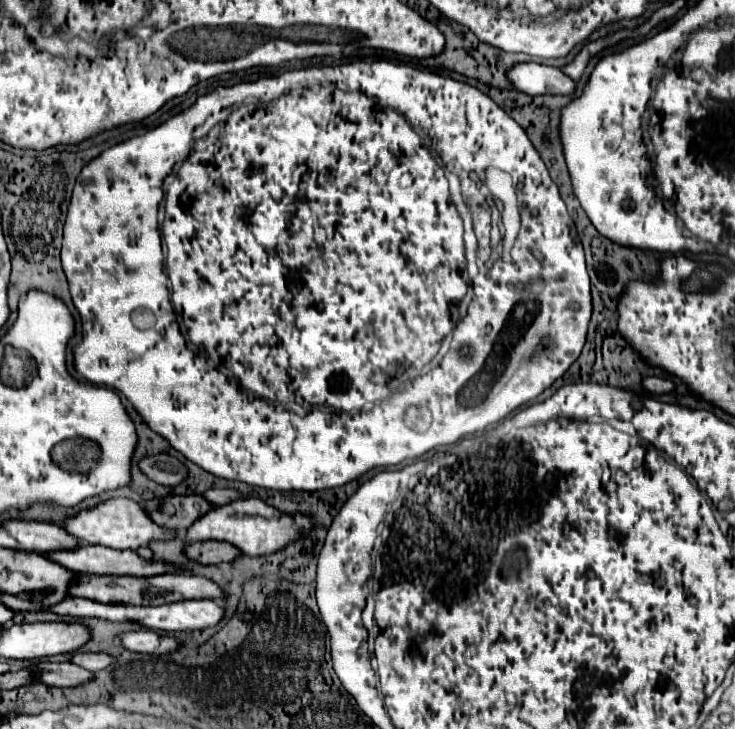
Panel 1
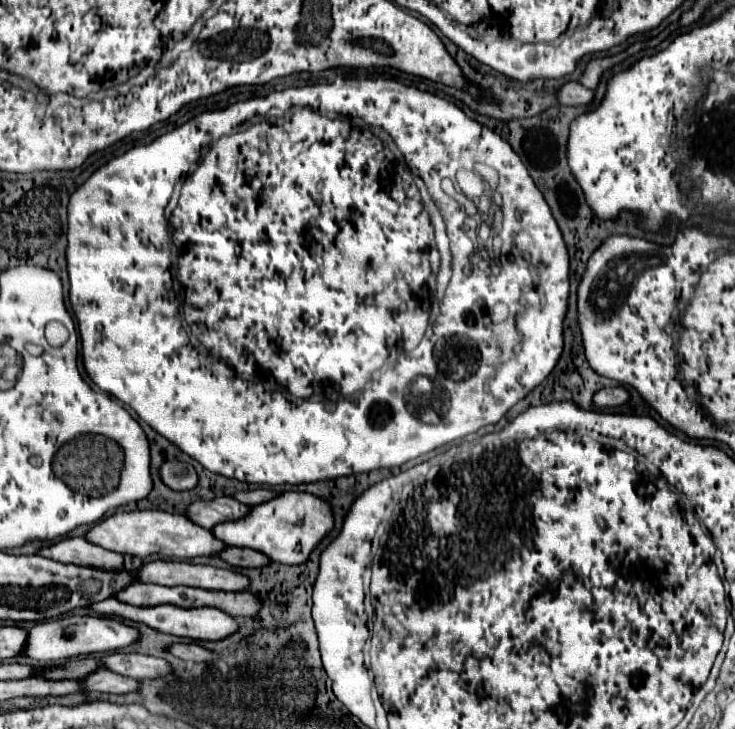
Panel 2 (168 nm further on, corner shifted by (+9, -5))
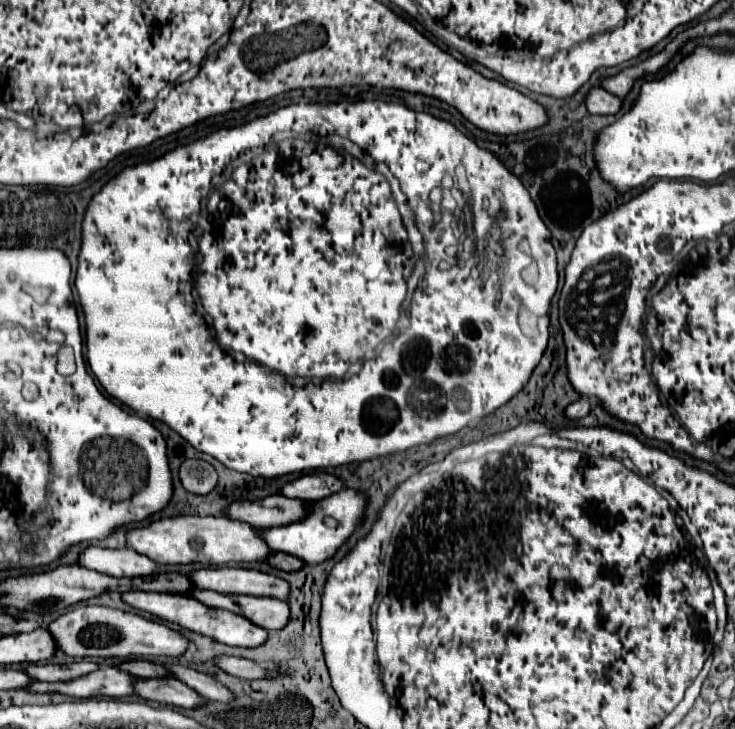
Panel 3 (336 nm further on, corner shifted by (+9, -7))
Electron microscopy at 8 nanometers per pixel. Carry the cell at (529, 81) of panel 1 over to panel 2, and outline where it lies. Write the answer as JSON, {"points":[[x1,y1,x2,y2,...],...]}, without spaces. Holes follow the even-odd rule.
{"points":[[565,82,559,90,557,90,557,102,559,104,567,104,567,106,581,106,581,104,589,104,593,98,593,90,583,88,577,82]]}

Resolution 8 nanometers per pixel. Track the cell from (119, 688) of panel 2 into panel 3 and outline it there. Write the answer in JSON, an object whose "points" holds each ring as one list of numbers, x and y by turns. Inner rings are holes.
{"points":[[153,678,153,680,139,680,137,682,137,694,147,700,157,700,161,704,173,704,179,708,197,708,205,706,205,698,183,684,177,678]]}

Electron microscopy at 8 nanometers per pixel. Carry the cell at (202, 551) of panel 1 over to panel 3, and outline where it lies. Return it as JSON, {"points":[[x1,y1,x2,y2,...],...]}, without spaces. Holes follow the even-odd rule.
{"points":[[275,552,275,554,271,554,269,556,269,560,267,560,271,566,275,566,275,568,279,568,279,570,301,570,303,566,305,566,305,562,303,560,299,560,297,556,289,556,289,554,281,554,281,552]]}

